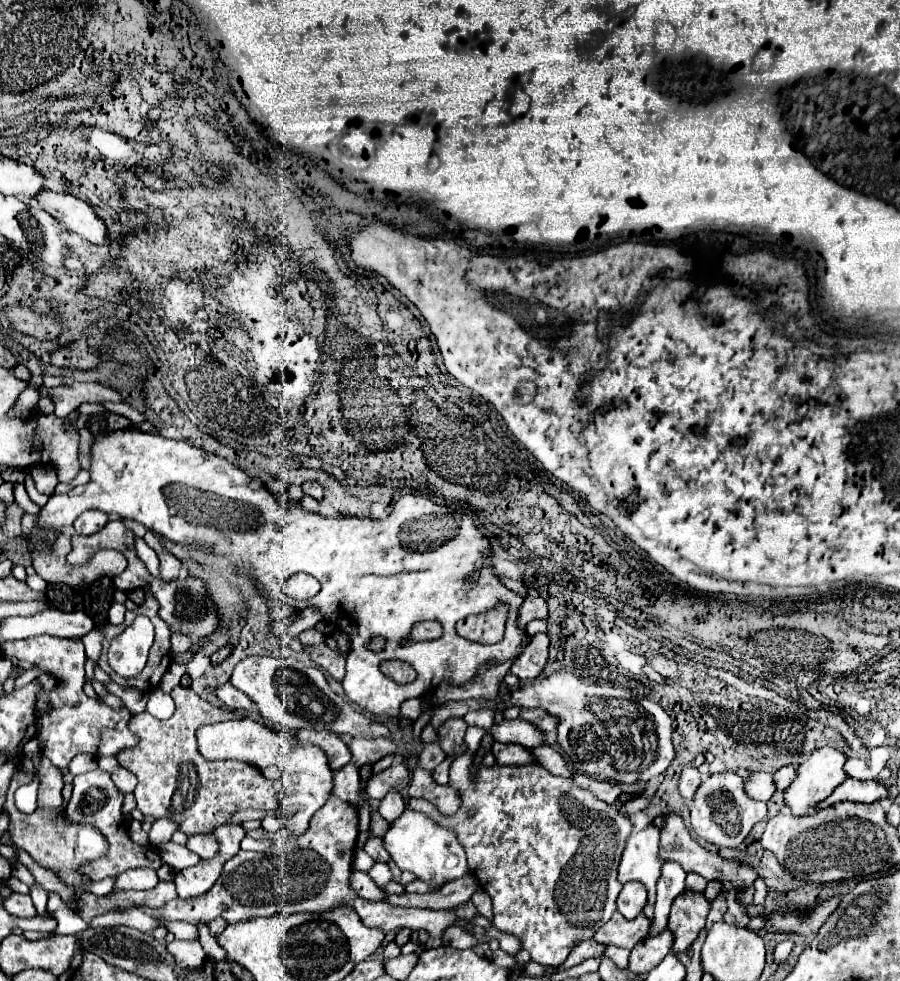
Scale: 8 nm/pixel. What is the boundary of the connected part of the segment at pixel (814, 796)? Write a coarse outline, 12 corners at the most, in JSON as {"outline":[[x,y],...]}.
{"outline":[[823,746],[785,790],[793,816],[825,800],[845,778],[845,754]]}

